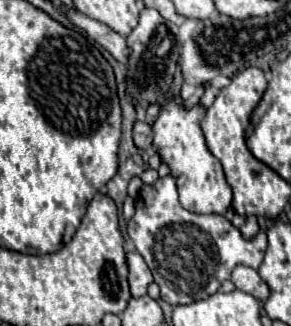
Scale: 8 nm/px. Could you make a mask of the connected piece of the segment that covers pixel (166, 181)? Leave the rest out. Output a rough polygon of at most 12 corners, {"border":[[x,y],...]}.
{"border":[[172,176],[142,186],[128,236],[172,306],[216,268],[258,268],[264,232],[184,210]]}

